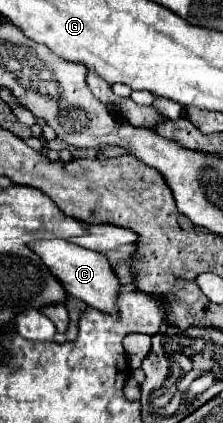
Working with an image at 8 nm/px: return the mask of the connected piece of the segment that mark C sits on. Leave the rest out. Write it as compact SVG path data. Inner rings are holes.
M31 240L29 248L41 258L41 262L49 268L49 272L61 282L61 286L65 288L67 294L81 298L85 304L89 304L97 310L117 316L115 296L119 294L119 280L113 274L111 266L103 254L85 250L67 240Z

